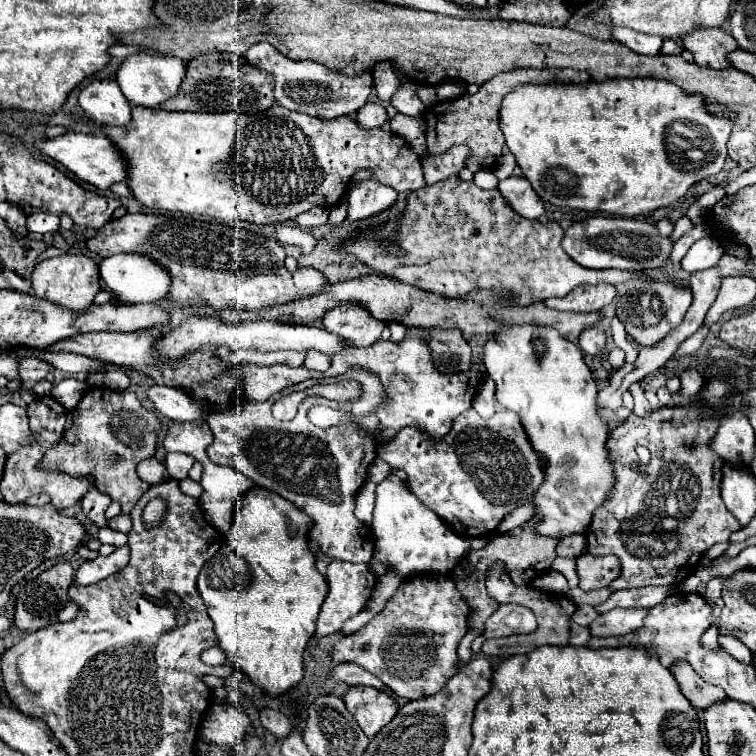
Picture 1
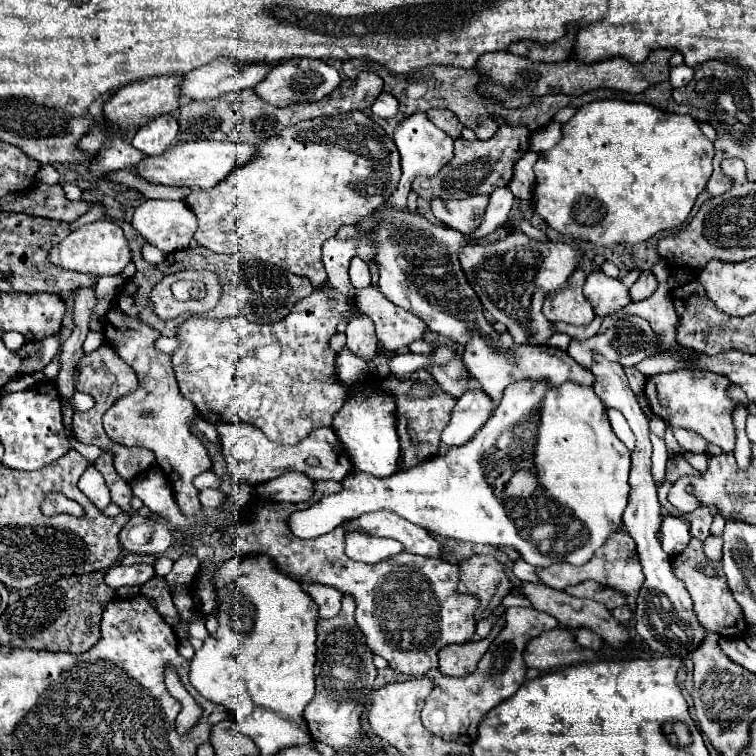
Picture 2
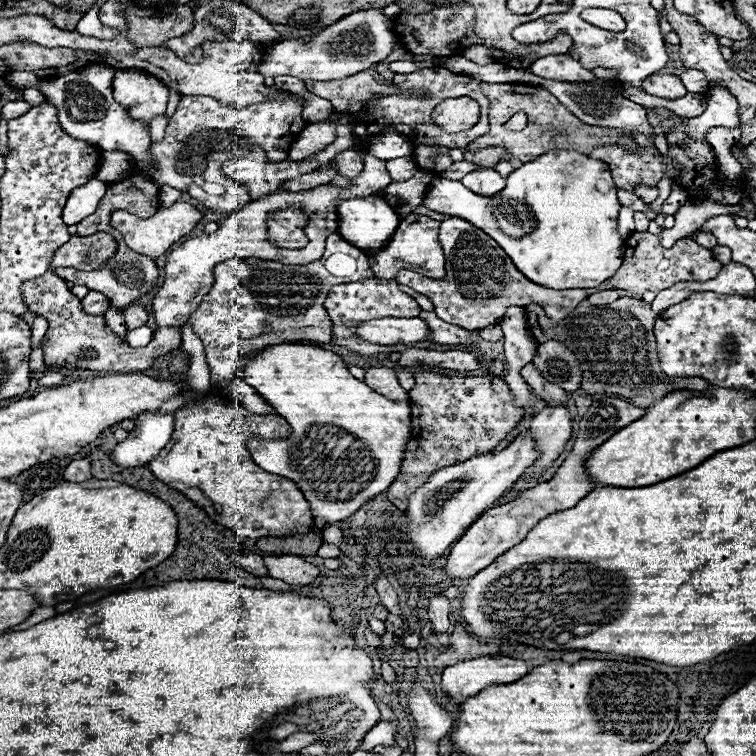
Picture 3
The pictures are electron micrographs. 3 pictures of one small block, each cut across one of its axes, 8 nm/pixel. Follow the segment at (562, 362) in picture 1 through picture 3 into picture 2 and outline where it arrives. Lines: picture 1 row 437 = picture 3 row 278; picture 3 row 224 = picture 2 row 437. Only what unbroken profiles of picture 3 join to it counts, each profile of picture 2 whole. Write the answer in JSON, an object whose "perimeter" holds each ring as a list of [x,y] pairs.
{"perimeter":[[[520,380],[504,388],[504,398],[490,420],[464,446],[450,448],[446,456],[434,456],[422,466],[406,472],[400,470],[390,478],[374,478],[366,472],[352,470],[348,478],[342,480],[340,492],[324,496],[310,508],[288,516],[288,528],[296,538],[310,540],[332,532],[346,520],[386,508],[412,524],[422,526],[432,536],[490,546],[510,544],[520,552],[522,560],[534,568],[546,568],[560,562],[580,566],[586,564],[596,548],[600,548],[622,524],[622,512],[630,492],[628,472],[630,450],[612,432],[606,406],[596,398],[592,386],[588,388],[576,382],[548,386],[548,382]]]}

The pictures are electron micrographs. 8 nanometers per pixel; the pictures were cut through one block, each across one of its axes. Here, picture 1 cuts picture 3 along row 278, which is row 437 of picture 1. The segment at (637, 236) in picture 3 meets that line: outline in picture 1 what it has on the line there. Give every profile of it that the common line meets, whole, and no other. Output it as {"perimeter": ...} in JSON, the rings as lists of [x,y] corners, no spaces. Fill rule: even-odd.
{"perimeter":[[[662,408],[646,418],[630,416],[624,424],[610,432],[608,452],[610,464],[614,468],[614,486],[610,490],[608,500],[594,512],[594,522],[590,524],[586,536],[588,548],[612,548],[612,554],[616,554],[622,562],[622,574],[612,584],[612,590],[680,584],[682,580],[676,578],[676,570],[684,570],[684,566],[696,566],[710,546],[718,542],[728,542],[730,534],[742,528],[740,522],[726,510],[720,498],[724,460],[716,458],[708,444],[710,438],[716,434],[718,424],[720,418],[704,416],[698,412],[682,414],[682,410],[676,408]],[[688,444],[696,444],[696,448],[690,450]],[[636,446],[646,446],[652,452],[654,460],[650,462],[650,466],[642,466],[648,476],[636,474],[630,468],[632,462],[638,462]],[[656,452],[662,452],[662,460],[654,456]],[[676,542],[680,542],[680,554],[688,554],[688,562],[680,562],[680,558],[676,558]]]}

